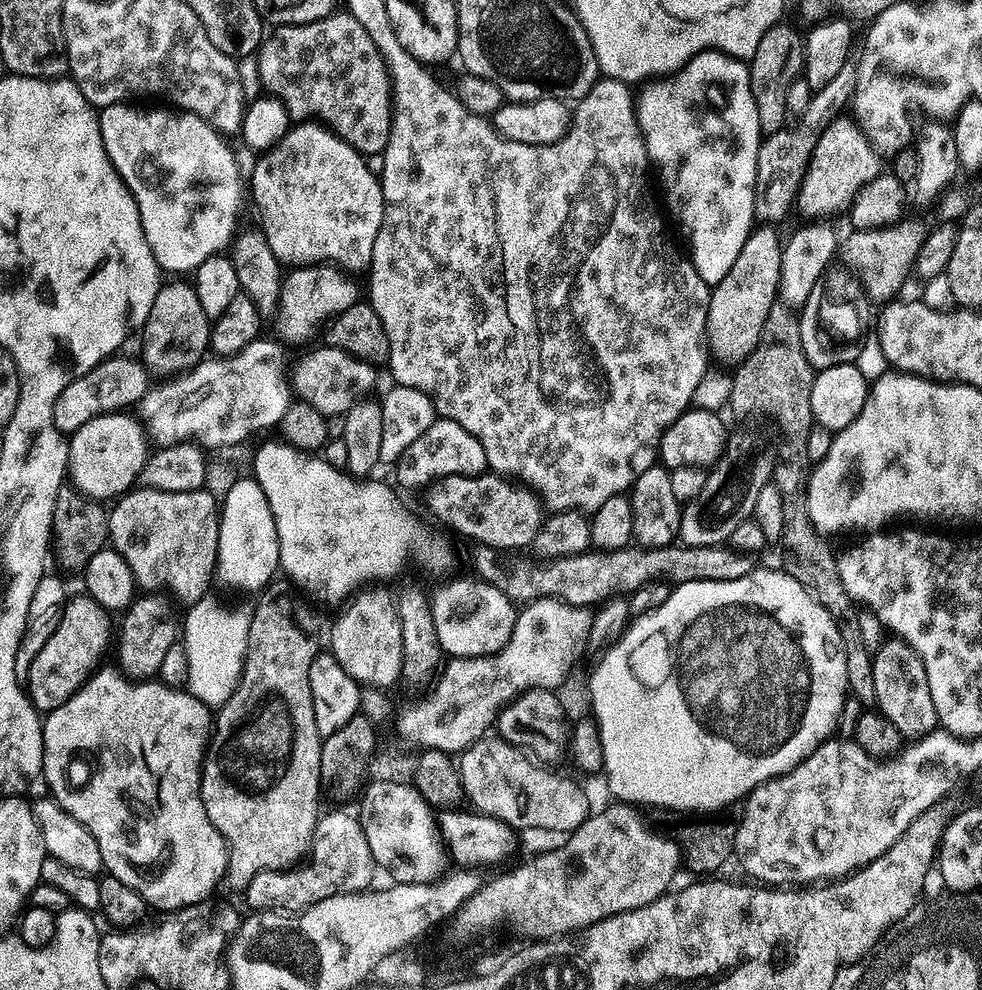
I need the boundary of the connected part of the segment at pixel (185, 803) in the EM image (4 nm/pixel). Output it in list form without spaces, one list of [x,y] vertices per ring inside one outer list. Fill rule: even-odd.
[[[101,666],[92,673],[91,676],[85,680],[84,684],[77,689],[70,699],[62,702],[62,706],[58,706],[53,712],[47,713],[43,717],[42,727],[44,730],[44,770],[42,773],[43,783],[48,783],[51,799],[55,800],[57,804],[61,804],[66,811],[78,822],[82,822],[82,826],[86,826],[86,830],[90,830],[90,834],[94,838],[94,842],[98,842],[98,854],[102,854],[102,868],[105,873],[114,878],[118,878],[118,882],[126,882],[126,886],[130,886],[130,890],[138,890],[138,894],[143,898],[145,905],[156,908],[164,908],[160,910],[179,910],[182,908],[190,908],[199,906],[209,899],[208,895],[216,888],[216,883],[219,880],[225,879],[228,871],[228,843],[222,838],[222,834],[214,826],[214,822],[210,822],[210,818],[206,814],[206,806],[202,806],[202,798],[200,797],[200,769],[204,762],[204,749],[208,746],[208,738],[214,723],[213,713],[203,704],[198,698],[194,698],[192,693],[187,690],[179,688],[171,688],[168,684],[161,684],[152,678],[144,678],[137,682],[135,679],[129,678],[119,667],[107,668]],[[72,768],[76,772],[80,772],[81,780],[72,780]]]

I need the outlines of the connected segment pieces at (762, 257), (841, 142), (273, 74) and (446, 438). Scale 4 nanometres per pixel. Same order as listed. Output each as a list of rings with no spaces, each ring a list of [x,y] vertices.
[[[764,222],[753,227],[752,232],[746,238],[746,246],[742,246],[742,254],[734,261],[734,266],[730,266],[730,274],[722,278],[712,288],[712,297],[708,307],[708,331],[706,333],[706,344],[713,357],[720,357],[731,362],[739,362],[755,350],[760,344],[760,335],[766,324],[766,314],[770,314],[772,307],[778,303],[778,293],[780,291],[780,271],[782,270],[782,235],[779,227],[771,223]]]
[[[840,114],[829,119],[828,124],[817,135],[808,167],[804,169],[804,180],[796,194],[795,207],[800,207],[804,218],[828,218],[831,212],[840,212],[856,199],[858,190],[866,182],[874,182],[882,174],[882,156],[851,115]]]
[[[346,10],[333,11],[332,15],[322,18],[318,22],[310,22],[309,24],[285,24],[277,27],[276,32],[267,37],[258,50],[258,64],[263,84],[263,91],[269,96],[274,96],[286,106],[289,117],[296,122],[308,122],[315,117],[319,123],[329,127],[337,136],[341,136],[349,148],[356,149],[359,155],[371,158],[371,156],[379,157],[388,144],[389,136],[392,130],[392,119],[394,113],[394,97],[391,93],[391,75],[384,56],[378,50],[376,45],[370,39],[370,34],[366,34],[366,30],[362,26],[358,26],[358,22],[354,22],[352,15]]]
[[[443,418],[434,421],[430,430],[426,430],[426,434],[418,438],[418,442],[411,444],[394,465],[397,478],[406,487],[421,490],[427,489],[439,477],[479,476],[487,468],[486,450],[482,450],[482,442],[478,442],[474,434],[462,430],[458,422]]]

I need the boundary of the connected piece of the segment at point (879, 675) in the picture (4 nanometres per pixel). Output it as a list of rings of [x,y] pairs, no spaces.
[[[901,638],[885,639],[872,656],[874,674],[875,707],[894,726],[898,726],[901,737],[919,738],[938,728],[934,698],[930,696],[930,682],[926,680],[926,666],[920,655]]]

